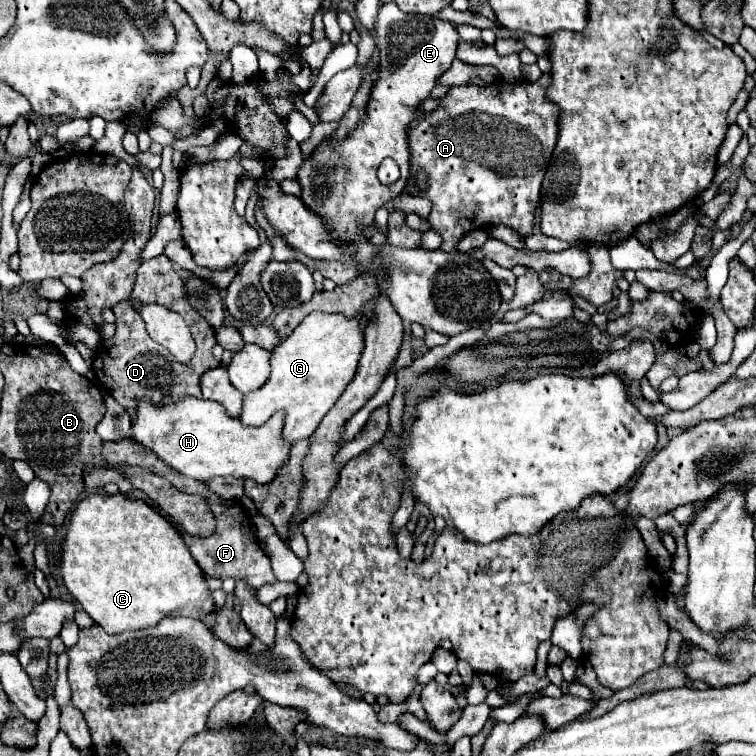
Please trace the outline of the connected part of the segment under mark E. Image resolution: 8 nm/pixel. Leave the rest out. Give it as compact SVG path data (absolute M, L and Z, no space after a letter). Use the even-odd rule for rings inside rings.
M394 2L380 4L374 28L376 28L376 44L378 44L380 60L378 60L374 88L370 92L370 100L366 104L366 114L362 122L336 144L330 144L330 138L324 138L320 146L306 158L306 162L298 170L298 184L302 188L300 200L310 212L314 212L316 216L324 220L324 224L330 230L332 240L340 246L352 246L356 236L364 234L364 230L374 224L376 210L402 194L410 178L410 148L408 148L410 124L418 118L416 112L418 112L420 102L430 96L432 88L436 86L436 80L450 68L452 60L456 58L456 48L458 48L458 32L450 22L444 22L436 16L406 14ZM384 158L394 158L402 172L402 176L390 186L380 184L376 176L376 170Z

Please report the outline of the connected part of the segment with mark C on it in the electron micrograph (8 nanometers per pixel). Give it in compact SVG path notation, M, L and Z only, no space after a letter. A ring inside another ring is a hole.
M96 494L76 504L68 522L60 570L70 594L108 634L150 628L166 616L190 616L202 620L206 614L214 612L206 576L184 544L182 534L144 500L130 500L124 494Z

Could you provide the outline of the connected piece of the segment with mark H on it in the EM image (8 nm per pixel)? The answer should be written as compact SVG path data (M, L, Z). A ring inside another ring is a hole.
M186 396L180 402L154 406L138 402L138 416L132 424L132 438L140 440L160 460L180 474L196 480L212 480L216 476L250 478L258 484L268 484L276 478L280 466L290 458L290 442L282 438L284 412L276 412L264 426L252 428L232 418L224 406L212 400Z

